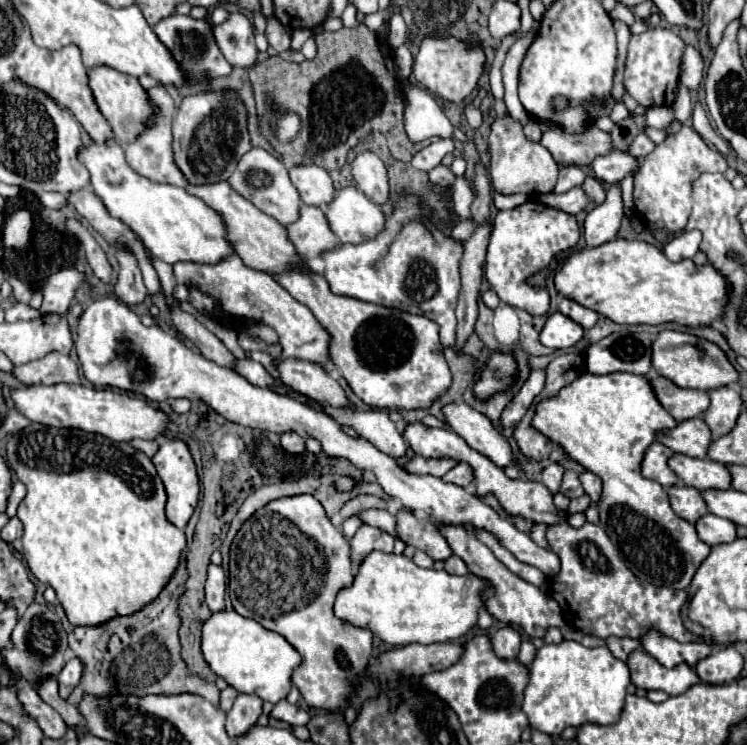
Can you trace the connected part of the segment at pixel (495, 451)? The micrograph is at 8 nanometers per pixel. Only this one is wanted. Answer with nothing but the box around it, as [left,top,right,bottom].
[443,403,513,467]

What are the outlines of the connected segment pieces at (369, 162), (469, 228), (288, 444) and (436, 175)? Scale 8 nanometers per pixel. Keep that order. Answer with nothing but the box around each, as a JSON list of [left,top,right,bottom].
[[349,149,389,203],[451,219,475,241],[281,433,305,455],[429,165,455,187]]

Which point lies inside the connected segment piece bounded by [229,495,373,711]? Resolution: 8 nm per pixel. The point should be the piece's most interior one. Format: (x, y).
(288, 561)

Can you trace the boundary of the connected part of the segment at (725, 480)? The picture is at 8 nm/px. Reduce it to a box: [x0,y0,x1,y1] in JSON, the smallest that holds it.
[669,453,731,491]

